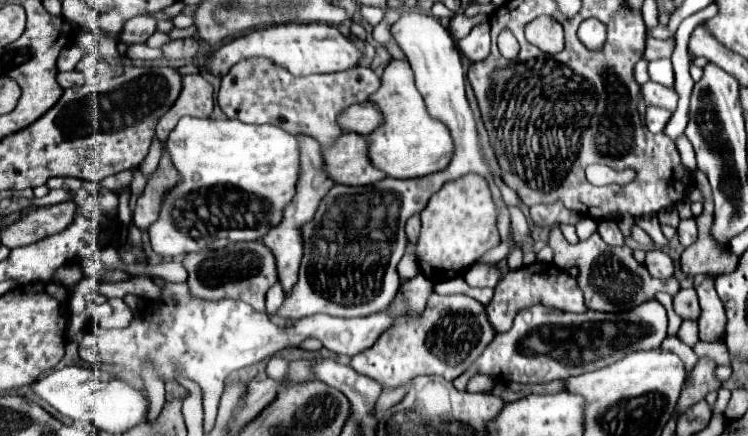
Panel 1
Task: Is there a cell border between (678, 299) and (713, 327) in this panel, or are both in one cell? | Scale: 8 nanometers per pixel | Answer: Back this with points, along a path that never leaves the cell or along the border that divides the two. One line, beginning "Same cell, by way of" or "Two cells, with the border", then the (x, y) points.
Two cells, with the border (695, 288), (698, 293), (700, 309), (702, 309), (702, 313), (700, 313), (700, 317), (698, 317), (697, 320)

